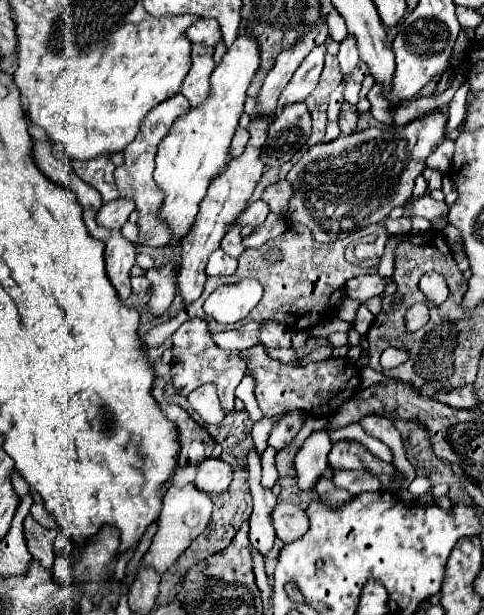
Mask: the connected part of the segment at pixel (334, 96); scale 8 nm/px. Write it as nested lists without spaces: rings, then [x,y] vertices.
[[[341,84],[331,93],[328,108],[327,108],[327,115],[329,121],[337,121],[340,111],[341,105],[343,103],[343,95],[341,95]]]

